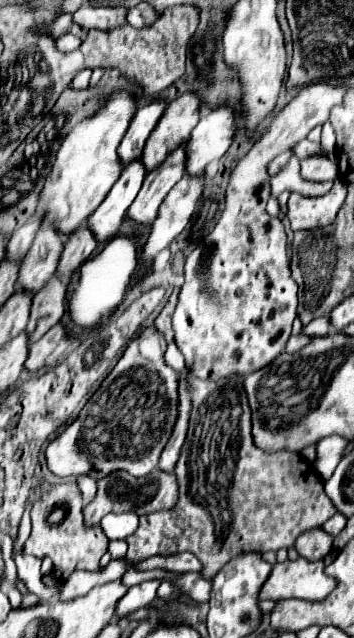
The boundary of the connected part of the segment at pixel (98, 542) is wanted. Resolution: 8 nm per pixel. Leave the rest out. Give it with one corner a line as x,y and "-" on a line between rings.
75,481
53,485
31,507
33,529
23,545
23,551
35,557
51,557
59,577
69,577
77,569
97,571
99,559
107,551
107,535
101,525
87,525
83,519
83,495

